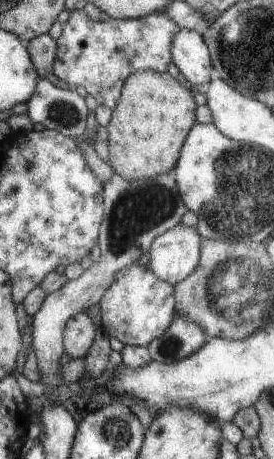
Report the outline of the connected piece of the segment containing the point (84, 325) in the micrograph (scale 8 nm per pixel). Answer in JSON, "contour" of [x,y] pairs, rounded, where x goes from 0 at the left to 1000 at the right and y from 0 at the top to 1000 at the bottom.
{"contour":[[[303,680],[274,684],[245,706],[234,725],[234,754],[245,782],[307,780],[339,745],[339,702]]]}

